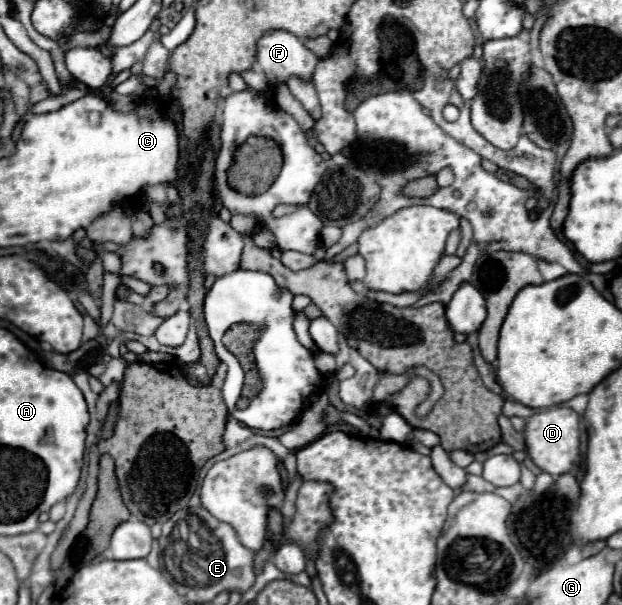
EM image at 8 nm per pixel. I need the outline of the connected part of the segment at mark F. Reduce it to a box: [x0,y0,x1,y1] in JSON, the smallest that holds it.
[256,31,320,85]

